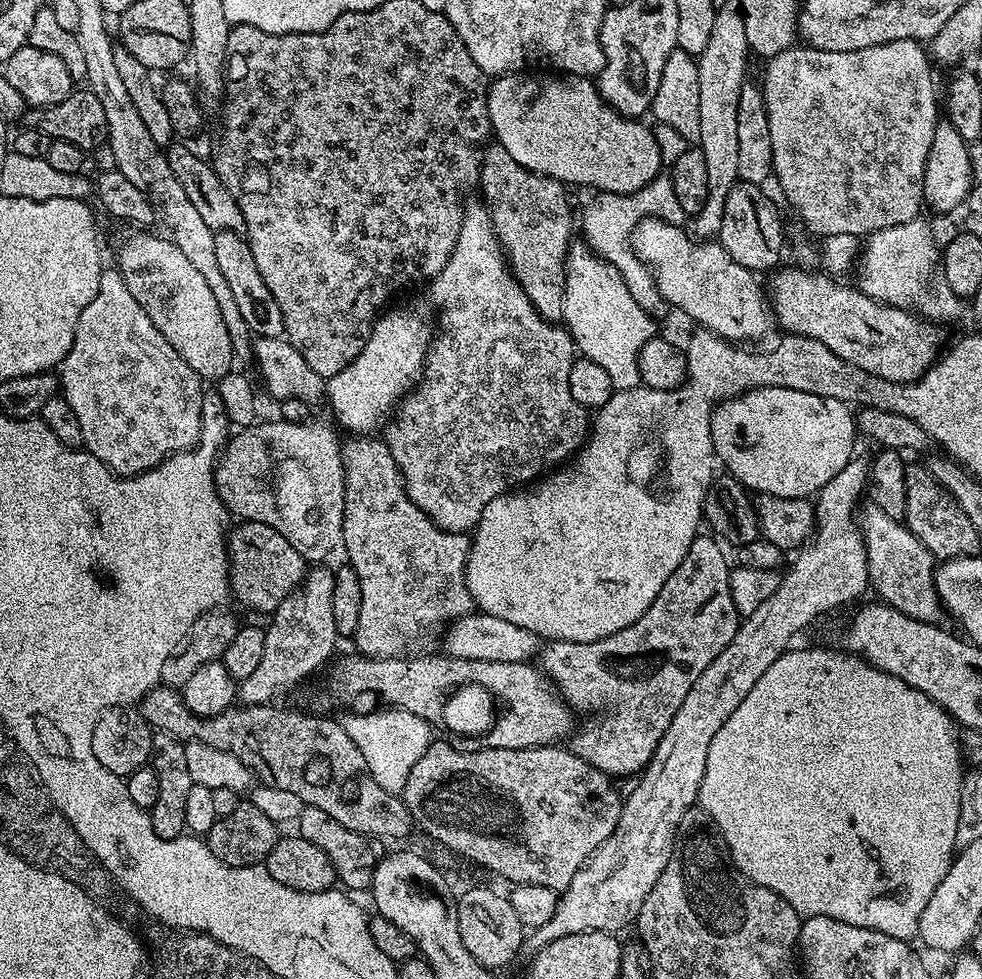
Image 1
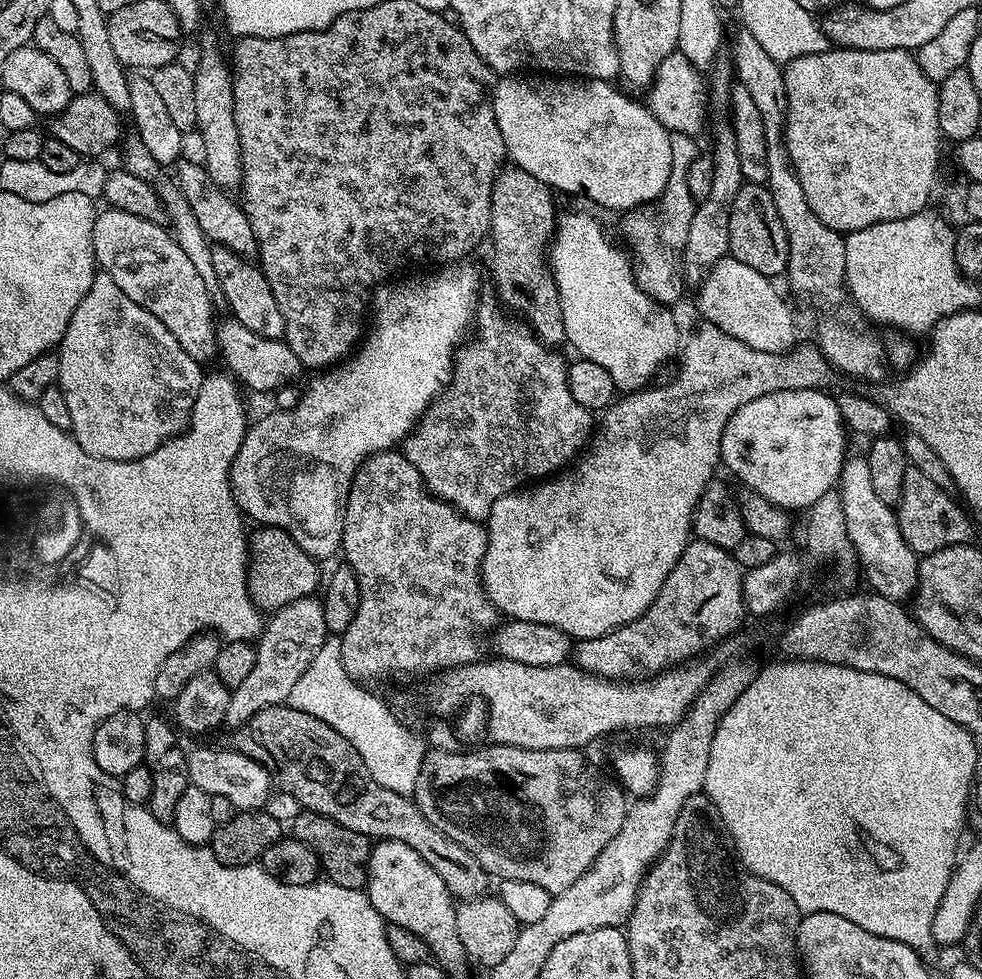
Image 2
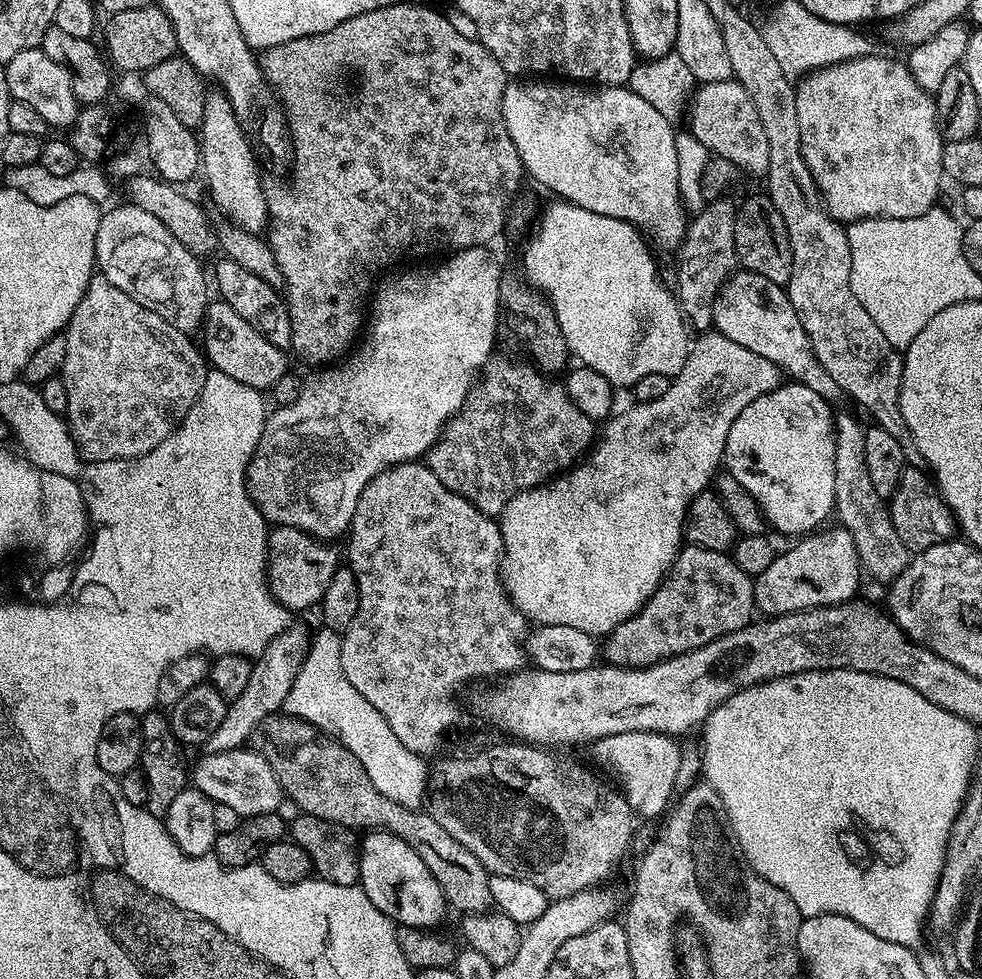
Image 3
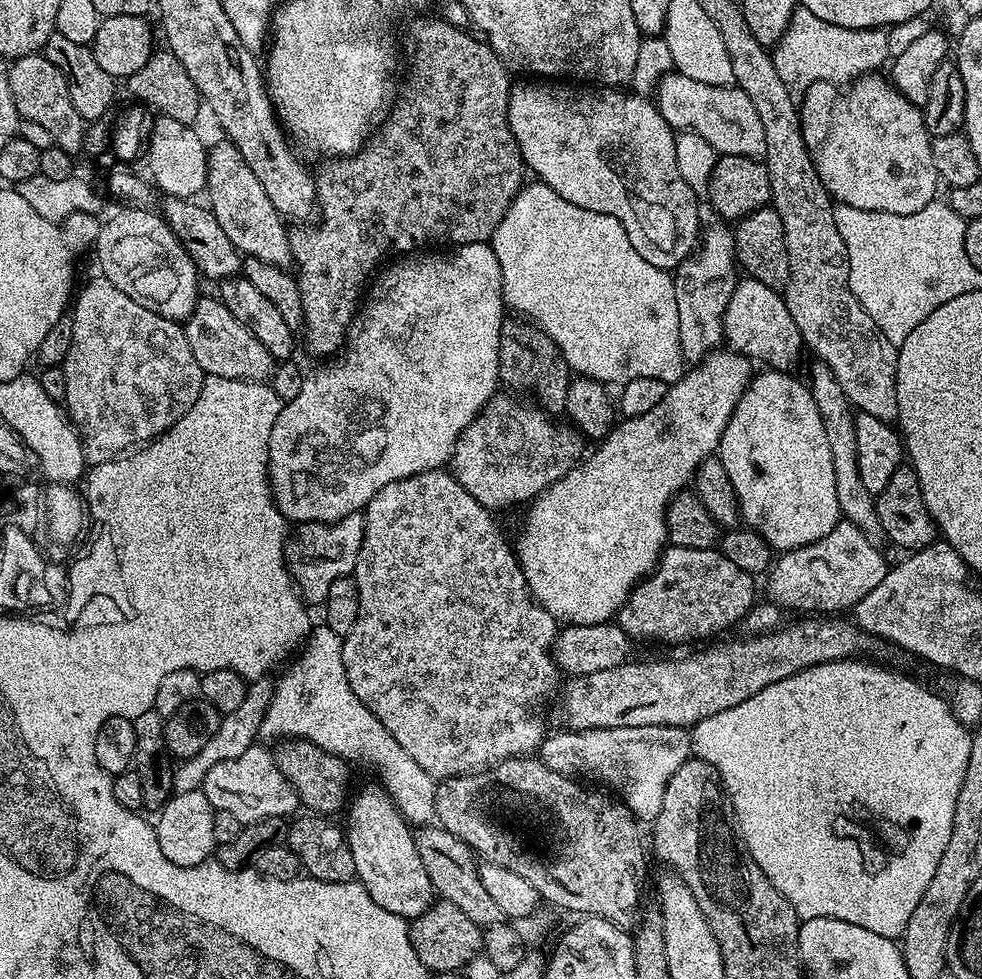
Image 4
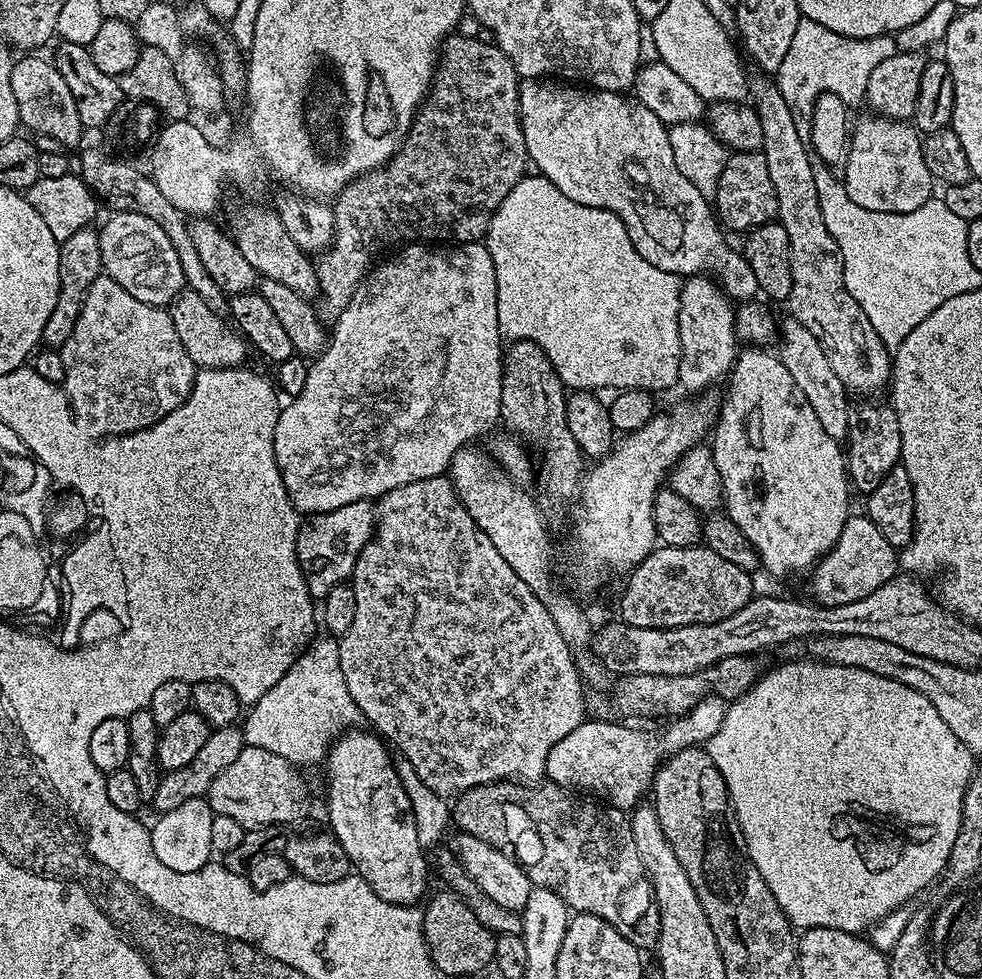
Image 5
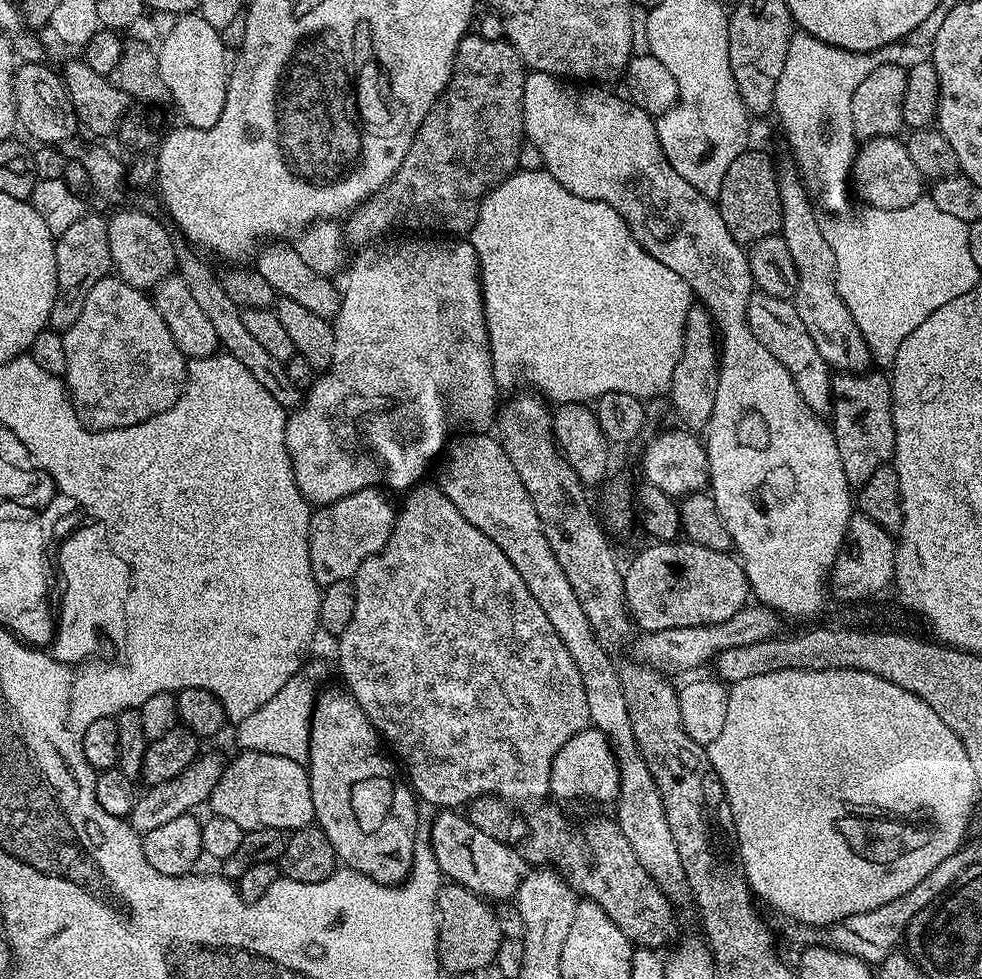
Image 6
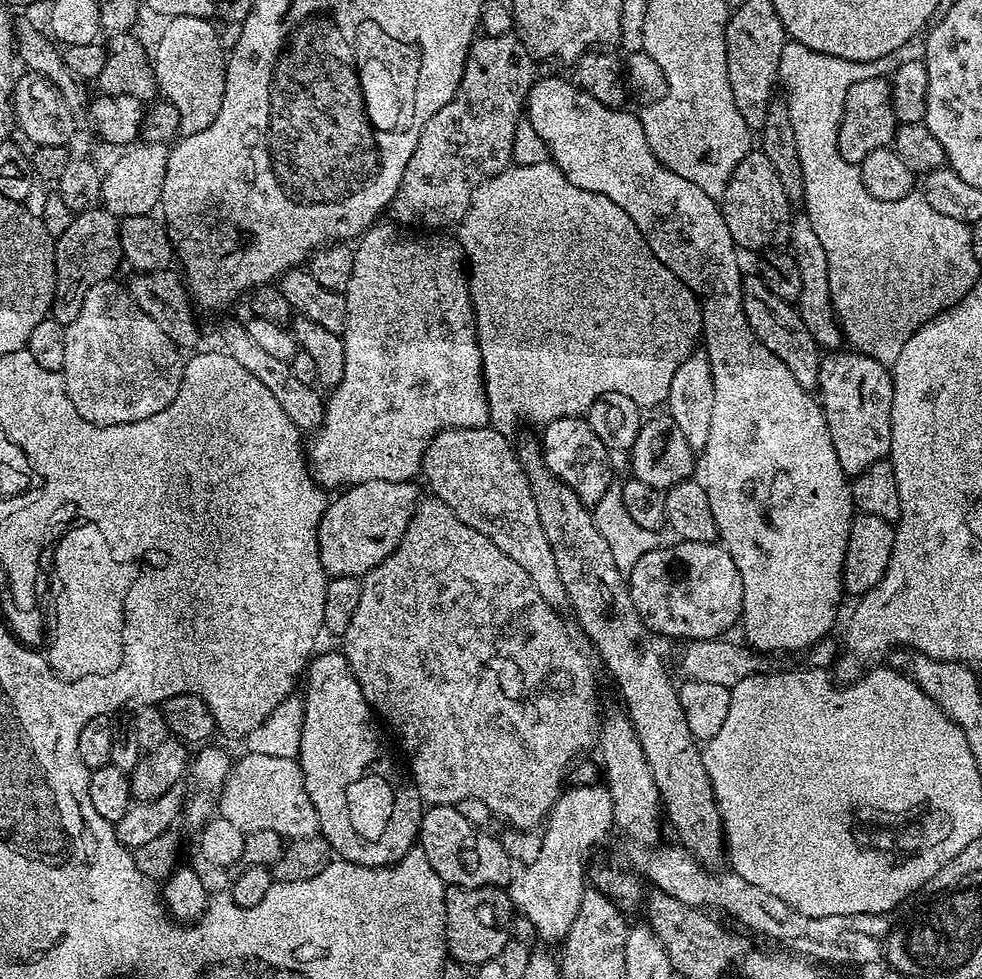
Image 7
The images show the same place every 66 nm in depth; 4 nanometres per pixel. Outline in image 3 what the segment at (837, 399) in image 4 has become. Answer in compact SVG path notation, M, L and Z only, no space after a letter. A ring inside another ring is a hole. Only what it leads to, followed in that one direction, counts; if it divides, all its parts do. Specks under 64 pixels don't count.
M837 411L832 425L834 430L834 516L835 519L854 538L860 565L876 580L891 582L910 559L907 548L902 546L892 525L885 501L874 494L870 474L866 471L865 425L859 424L848 412Z

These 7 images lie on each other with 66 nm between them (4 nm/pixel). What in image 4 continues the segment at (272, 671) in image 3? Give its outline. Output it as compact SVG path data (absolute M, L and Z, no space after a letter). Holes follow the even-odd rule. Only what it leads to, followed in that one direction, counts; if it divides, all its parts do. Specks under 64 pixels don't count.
M268 678L257 679L248 684L246 698L242 698L238 710L227 713L221 719L218 734L214 734L214 738L210 738L210 742L206 742L206 746L202 746L198 754L194 754L188 760L179 761L175 765L173 793L197 791L203 785L206 774L210 774L210 770L218 766L218 762L230 762L230 758L239 758L245 750L254 747L260 734L262 718L266 718L266 710L270 706L273 687L273 681Z

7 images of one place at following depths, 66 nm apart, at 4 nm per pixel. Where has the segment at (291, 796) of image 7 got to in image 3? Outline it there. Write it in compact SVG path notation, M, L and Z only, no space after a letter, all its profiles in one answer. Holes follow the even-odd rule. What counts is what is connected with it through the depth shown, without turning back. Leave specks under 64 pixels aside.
M248 746L204 754L197 764L195 761L190 772L190 780L199 792L212 800L213 804L230 806L238 810L242 818L274 812L281 807L280 783L274 770L270 770L270 762L266 762L262 754Z

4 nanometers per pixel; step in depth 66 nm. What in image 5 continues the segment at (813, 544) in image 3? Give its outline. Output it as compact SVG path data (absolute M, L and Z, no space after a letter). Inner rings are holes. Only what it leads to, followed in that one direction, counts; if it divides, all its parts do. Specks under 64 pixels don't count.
M866 514L849 515L844 523L838 542L811 569L812 596L818 604L830 606L846 606L846 602L858 602L858 598L866 598L866 594L874 594L878 586L897 579L898 549L890 546L886 538L882 538L882 530L874 526L874 522Z

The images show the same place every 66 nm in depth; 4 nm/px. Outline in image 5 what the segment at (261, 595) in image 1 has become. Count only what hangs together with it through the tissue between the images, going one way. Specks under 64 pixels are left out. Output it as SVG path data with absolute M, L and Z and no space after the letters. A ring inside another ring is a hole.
M367 500L350 502L338 510L309 515L298 530L296 557L306 578L308 593L313 601L323 601L334 586L345 583L351 577L358 562L358 554L369 544L376 526L376 509Z

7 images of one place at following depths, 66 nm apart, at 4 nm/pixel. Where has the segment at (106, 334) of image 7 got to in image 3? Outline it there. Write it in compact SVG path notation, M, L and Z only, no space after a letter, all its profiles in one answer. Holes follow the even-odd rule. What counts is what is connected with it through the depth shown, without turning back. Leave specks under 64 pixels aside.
M99 274L93 275L92 280L88 283L86 294L78 302L74 314L68 320L68 326L64 329L64 341L66 342L66 358L62 369L62 379L66 386L66 402L68 410L66 413L66 423L71 431L72 439L76 441L77 449L82 453L85 460L132 460L135 456L146 454L158 446L176 427L183 422L190 406L202 394L202 386L206 382L210 368L204 359L203 351L199 347L192 345L193 337L187 332L178 330L170 322L166 322L154 310L134 302L130 294L118 290L114 282L110 282L104 276Z

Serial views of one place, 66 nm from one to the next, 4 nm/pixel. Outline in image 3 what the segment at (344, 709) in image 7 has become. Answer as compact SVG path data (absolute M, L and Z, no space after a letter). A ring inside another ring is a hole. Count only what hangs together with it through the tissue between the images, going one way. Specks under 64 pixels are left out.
M372 830L365 836L368 837L360 840L359 887L364 889L366 898L397 926L429 930L440 926L446 913L446 901L442 886L434 882L434 874L430 874L426 862L422 862L422 858L393 832Z

